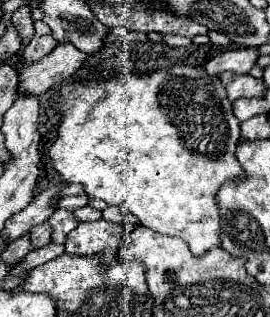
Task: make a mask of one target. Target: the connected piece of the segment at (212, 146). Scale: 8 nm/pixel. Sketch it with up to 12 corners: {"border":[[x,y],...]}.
{"border":[[216,75],[66,83],[64,183],[194,255],[242,177]]}

